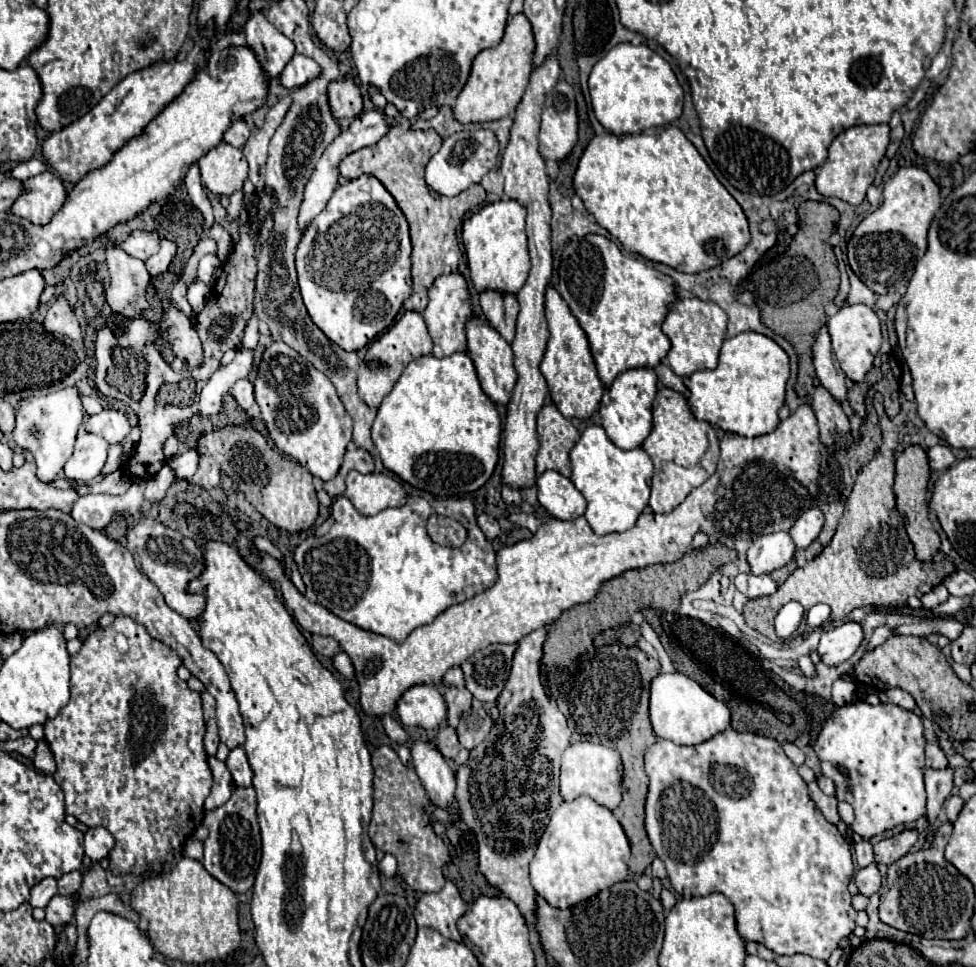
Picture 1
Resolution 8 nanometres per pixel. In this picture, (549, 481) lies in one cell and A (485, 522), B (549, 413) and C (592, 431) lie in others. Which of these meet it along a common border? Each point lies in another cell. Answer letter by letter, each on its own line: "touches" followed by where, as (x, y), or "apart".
A: apart
B: touches (556, 472)
C: touches (581, 493)

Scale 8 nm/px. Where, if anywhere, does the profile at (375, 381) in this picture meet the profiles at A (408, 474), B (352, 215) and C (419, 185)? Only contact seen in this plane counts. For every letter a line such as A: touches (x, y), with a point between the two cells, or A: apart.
A: touches (399, 376)
B: touches (382, 331)
C: touches (411, 310)

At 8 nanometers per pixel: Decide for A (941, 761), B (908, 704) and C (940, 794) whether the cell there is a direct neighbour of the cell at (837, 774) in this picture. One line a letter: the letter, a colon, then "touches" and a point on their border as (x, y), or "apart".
A: touches (924, 755)
B: touches (898, 706)
C: touches (925, 792)

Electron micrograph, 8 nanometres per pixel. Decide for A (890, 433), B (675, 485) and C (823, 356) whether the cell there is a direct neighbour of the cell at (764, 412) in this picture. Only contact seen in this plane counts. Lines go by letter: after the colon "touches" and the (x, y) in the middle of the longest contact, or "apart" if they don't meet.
A: apart
B: touches (697, 418)
C: apart

